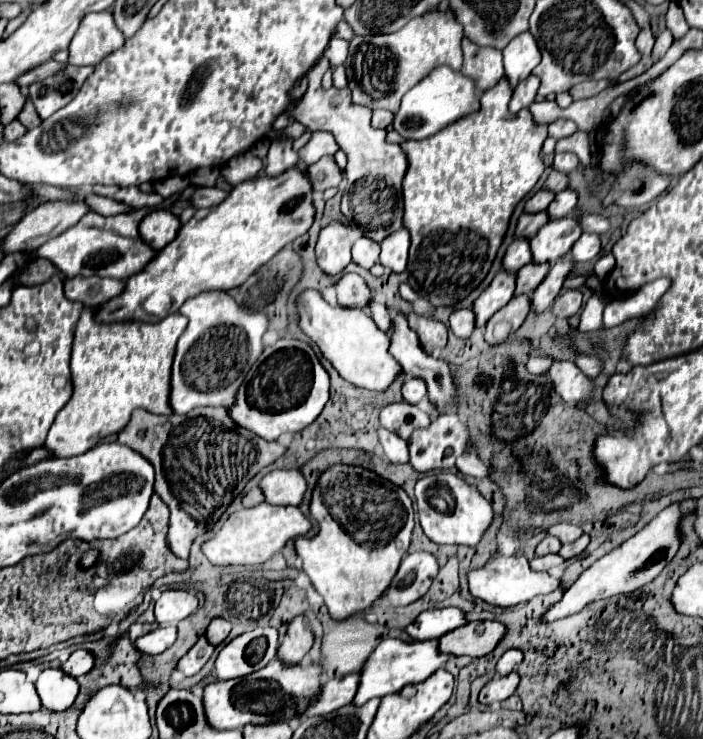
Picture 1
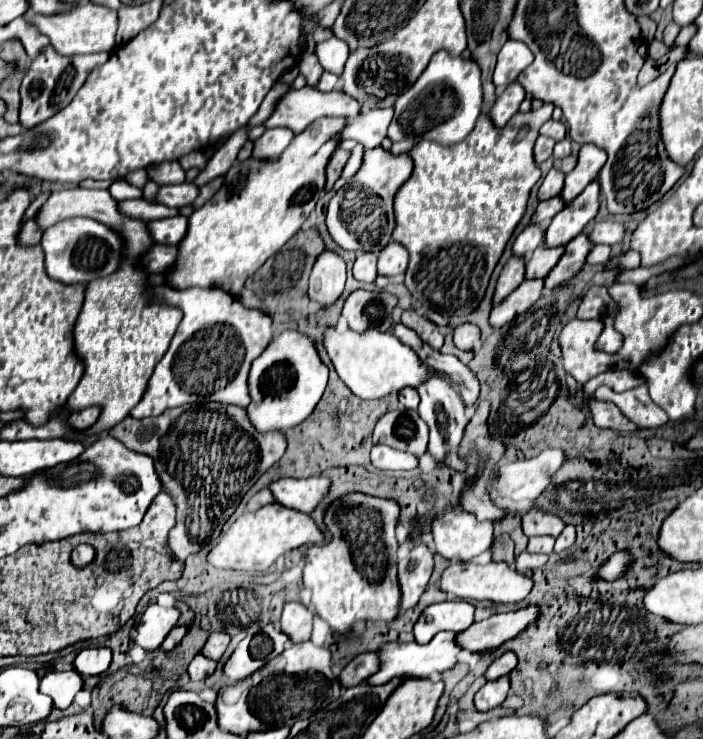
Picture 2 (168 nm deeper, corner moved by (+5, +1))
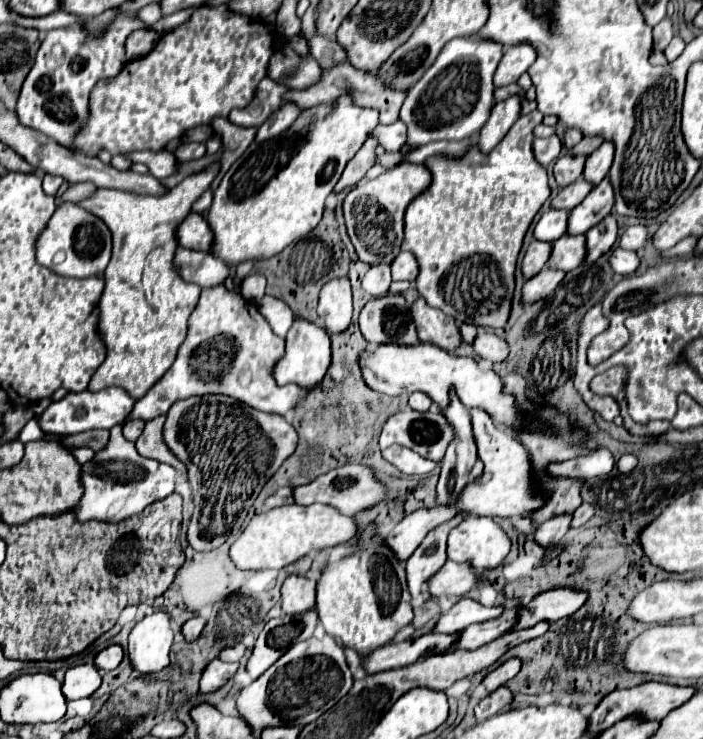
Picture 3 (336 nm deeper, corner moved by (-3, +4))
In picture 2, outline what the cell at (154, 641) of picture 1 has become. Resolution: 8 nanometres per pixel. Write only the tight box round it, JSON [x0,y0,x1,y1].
[159,626,187,652]

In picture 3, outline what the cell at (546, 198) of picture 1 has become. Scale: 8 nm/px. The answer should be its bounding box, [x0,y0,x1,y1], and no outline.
[553,153,587,187]

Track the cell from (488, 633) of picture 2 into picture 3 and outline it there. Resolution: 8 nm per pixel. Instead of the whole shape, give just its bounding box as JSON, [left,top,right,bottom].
[513,587,587,629]

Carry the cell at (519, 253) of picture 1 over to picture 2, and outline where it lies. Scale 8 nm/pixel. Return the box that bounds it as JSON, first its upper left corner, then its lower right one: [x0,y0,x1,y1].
[513,224,545,256]

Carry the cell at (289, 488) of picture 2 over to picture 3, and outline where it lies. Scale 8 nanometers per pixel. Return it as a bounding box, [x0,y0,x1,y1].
[295,463,387,515]

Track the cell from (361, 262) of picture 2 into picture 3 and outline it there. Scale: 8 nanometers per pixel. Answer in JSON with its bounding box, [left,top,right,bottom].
[363,265,391,297]

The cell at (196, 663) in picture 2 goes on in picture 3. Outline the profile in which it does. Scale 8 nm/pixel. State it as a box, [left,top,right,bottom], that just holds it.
[201,659,239,693]

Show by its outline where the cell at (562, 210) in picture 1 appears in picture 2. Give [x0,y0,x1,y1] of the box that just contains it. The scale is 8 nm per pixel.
[559,144,607,202]

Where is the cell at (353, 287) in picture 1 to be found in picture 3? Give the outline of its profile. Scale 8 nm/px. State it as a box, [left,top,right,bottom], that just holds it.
[359,295,419,345]

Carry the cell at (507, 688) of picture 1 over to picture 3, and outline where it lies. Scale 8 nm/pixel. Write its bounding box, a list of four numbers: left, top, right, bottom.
[475,687,513,721]

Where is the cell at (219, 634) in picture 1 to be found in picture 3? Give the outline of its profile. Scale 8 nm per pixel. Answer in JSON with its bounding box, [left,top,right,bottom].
[219,643,245,661]

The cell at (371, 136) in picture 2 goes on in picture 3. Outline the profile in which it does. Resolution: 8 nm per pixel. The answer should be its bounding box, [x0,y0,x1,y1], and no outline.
[371,121,407,151]

